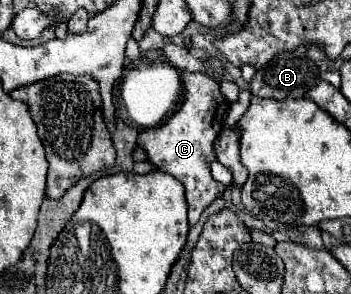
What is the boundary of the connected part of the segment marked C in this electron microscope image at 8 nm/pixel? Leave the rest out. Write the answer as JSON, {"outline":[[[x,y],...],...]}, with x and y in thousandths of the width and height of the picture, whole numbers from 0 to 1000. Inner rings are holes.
{"outline":[[[519,252],[519,286],[524,286],[524,354],[513,361],[513,374],[473,422],[456,422],[427,442],[405,442],[393,456],[387,497],[416,517],[422,544],[456,585],[484,592],[524,626],[536,755],[547,769],[558,762],[581,707],[598,701],[647,643],[598,599],[598,551],[610,544],[604,490],[632,442],[632,408],[644,395],[650,354],[632,333],[621,279],[610,279],[587,252]]]}

